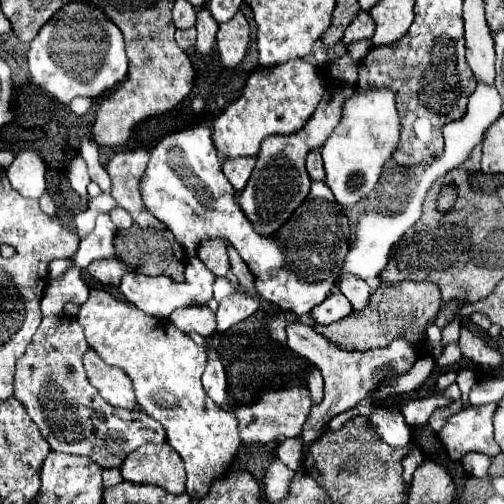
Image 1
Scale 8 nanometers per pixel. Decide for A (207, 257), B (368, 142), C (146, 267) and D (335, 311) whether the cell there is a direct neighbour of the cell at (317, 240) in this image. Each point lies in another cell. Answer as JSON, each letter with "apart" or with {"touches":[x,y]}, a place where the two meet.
{"A":{"touches":[209,237]},"B":{"touches":[332,194]},"C":{"touches":[177,241]},"D":{"touches":[320,303]}}

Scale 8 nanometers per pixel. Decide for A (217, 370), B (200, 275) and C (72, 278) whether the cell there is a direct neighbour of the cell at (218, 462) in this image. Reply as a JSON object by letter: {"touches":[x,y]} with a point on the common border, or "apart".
{"A":{"touches":[203,386]},"B":{"touches":[144,312]},"C":{"touches":[86,299]}}

